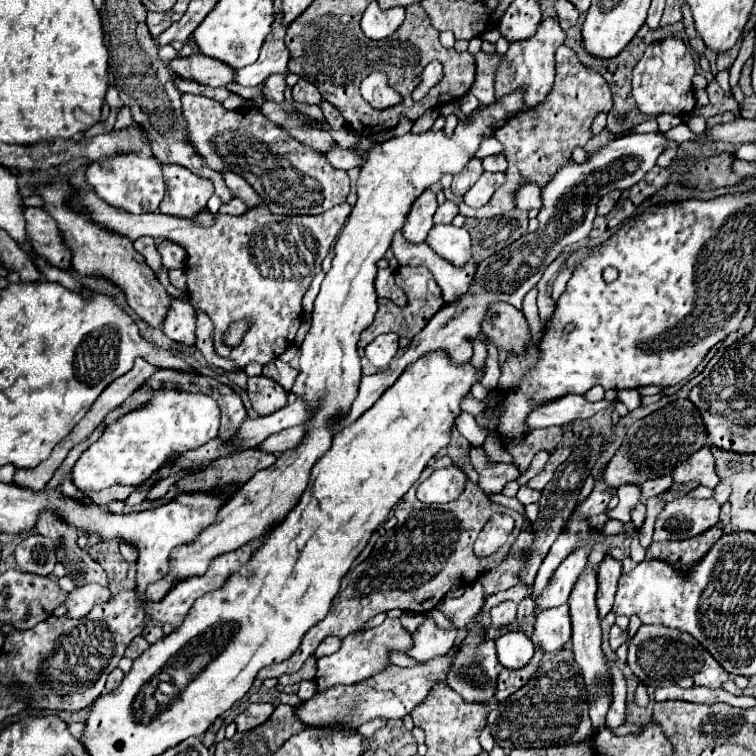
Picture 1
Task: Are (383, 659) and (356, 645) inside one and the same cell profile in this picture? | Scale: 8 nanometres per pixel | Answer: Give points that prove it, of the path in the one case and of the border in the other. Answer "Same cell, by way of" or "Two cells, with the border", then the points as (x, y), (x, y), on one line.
Same cell, by way of (376, 660)

